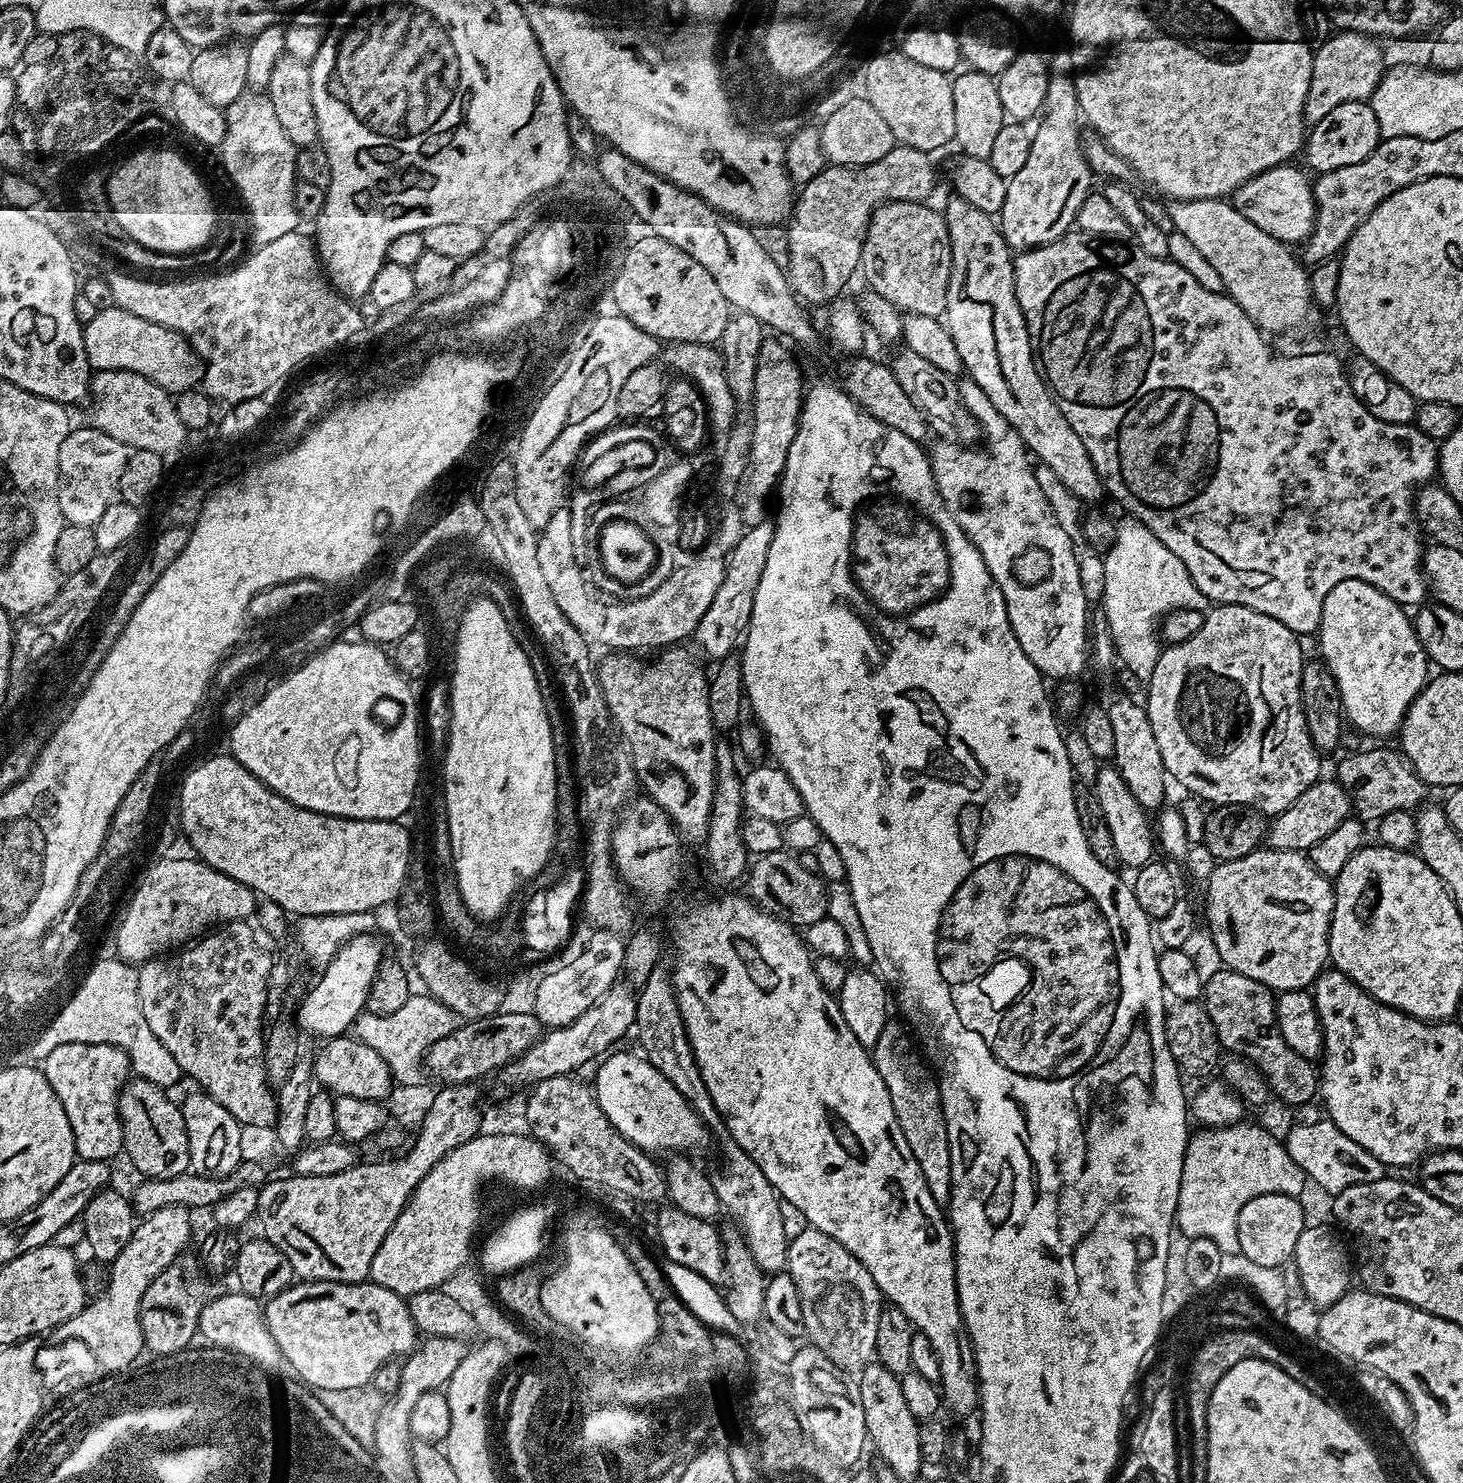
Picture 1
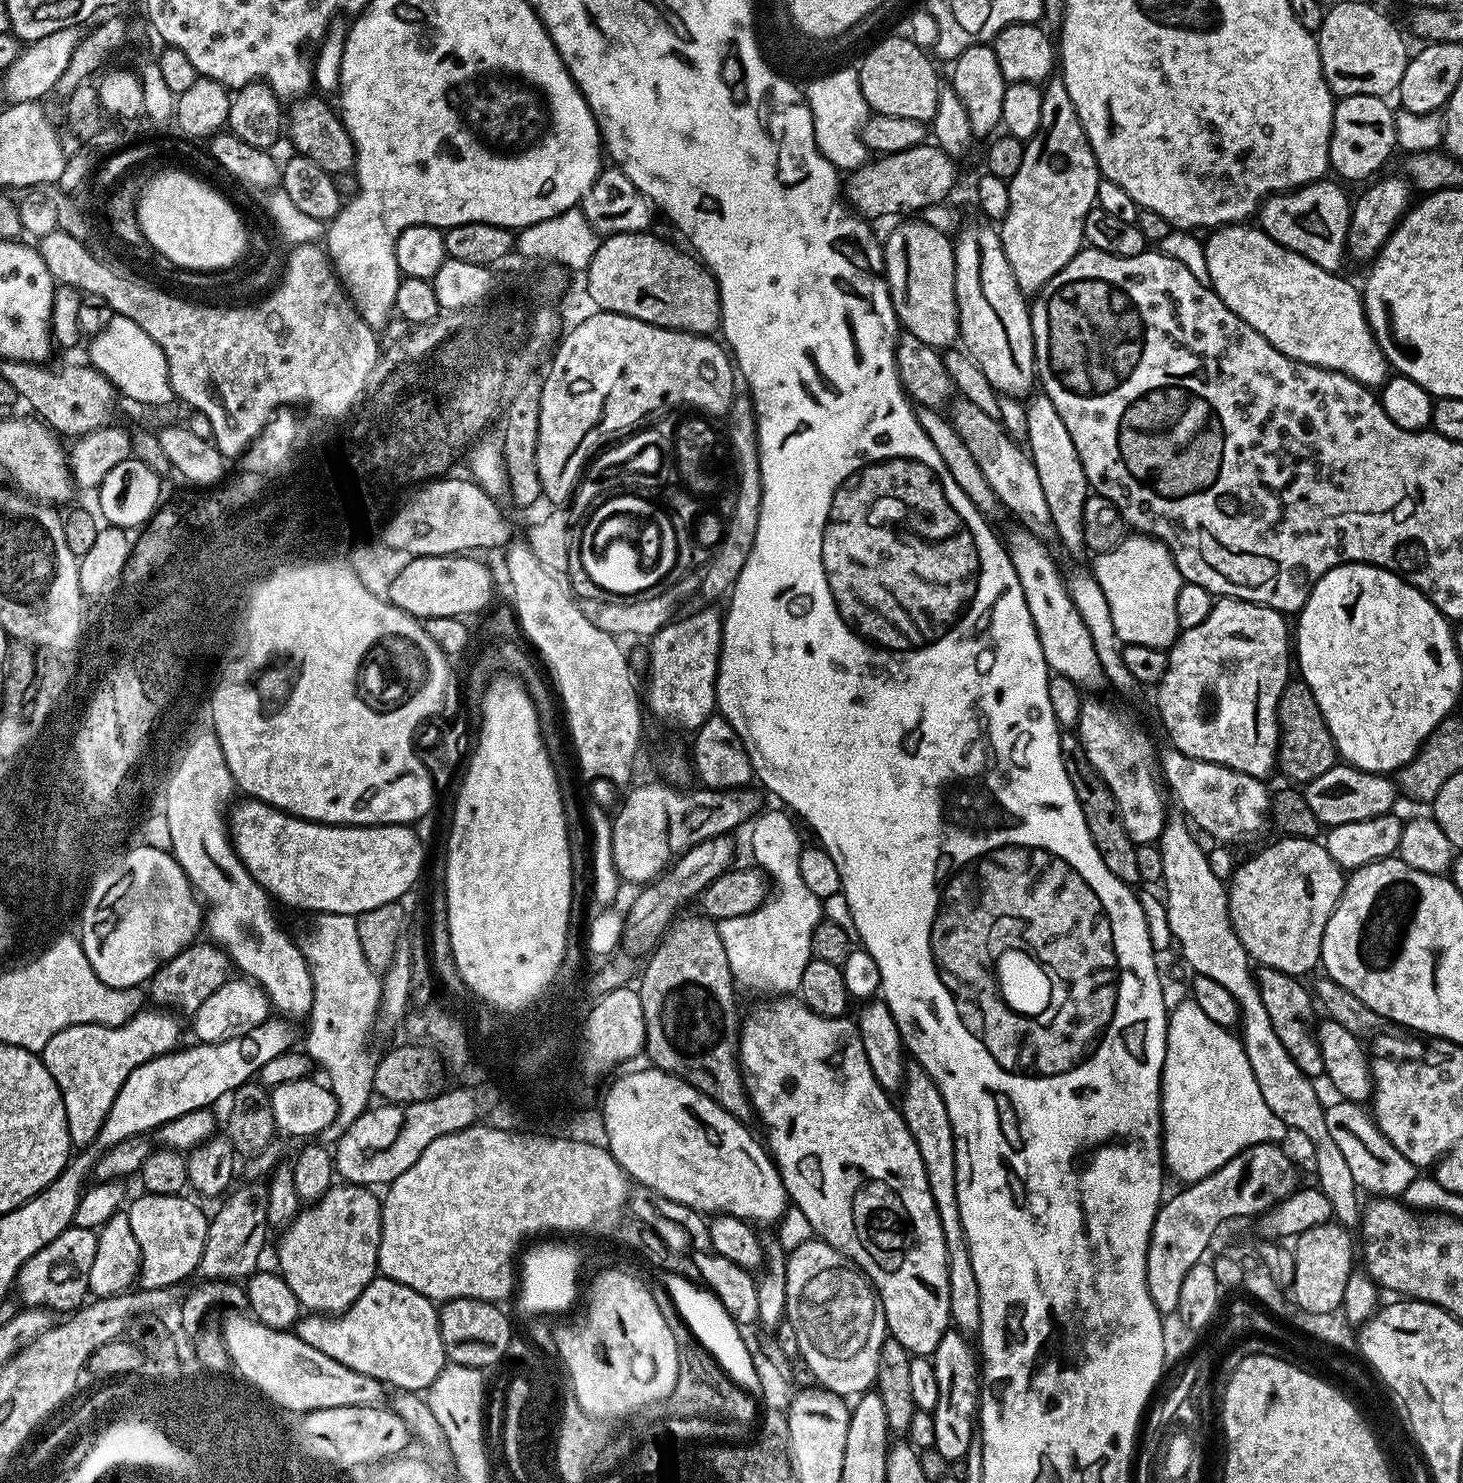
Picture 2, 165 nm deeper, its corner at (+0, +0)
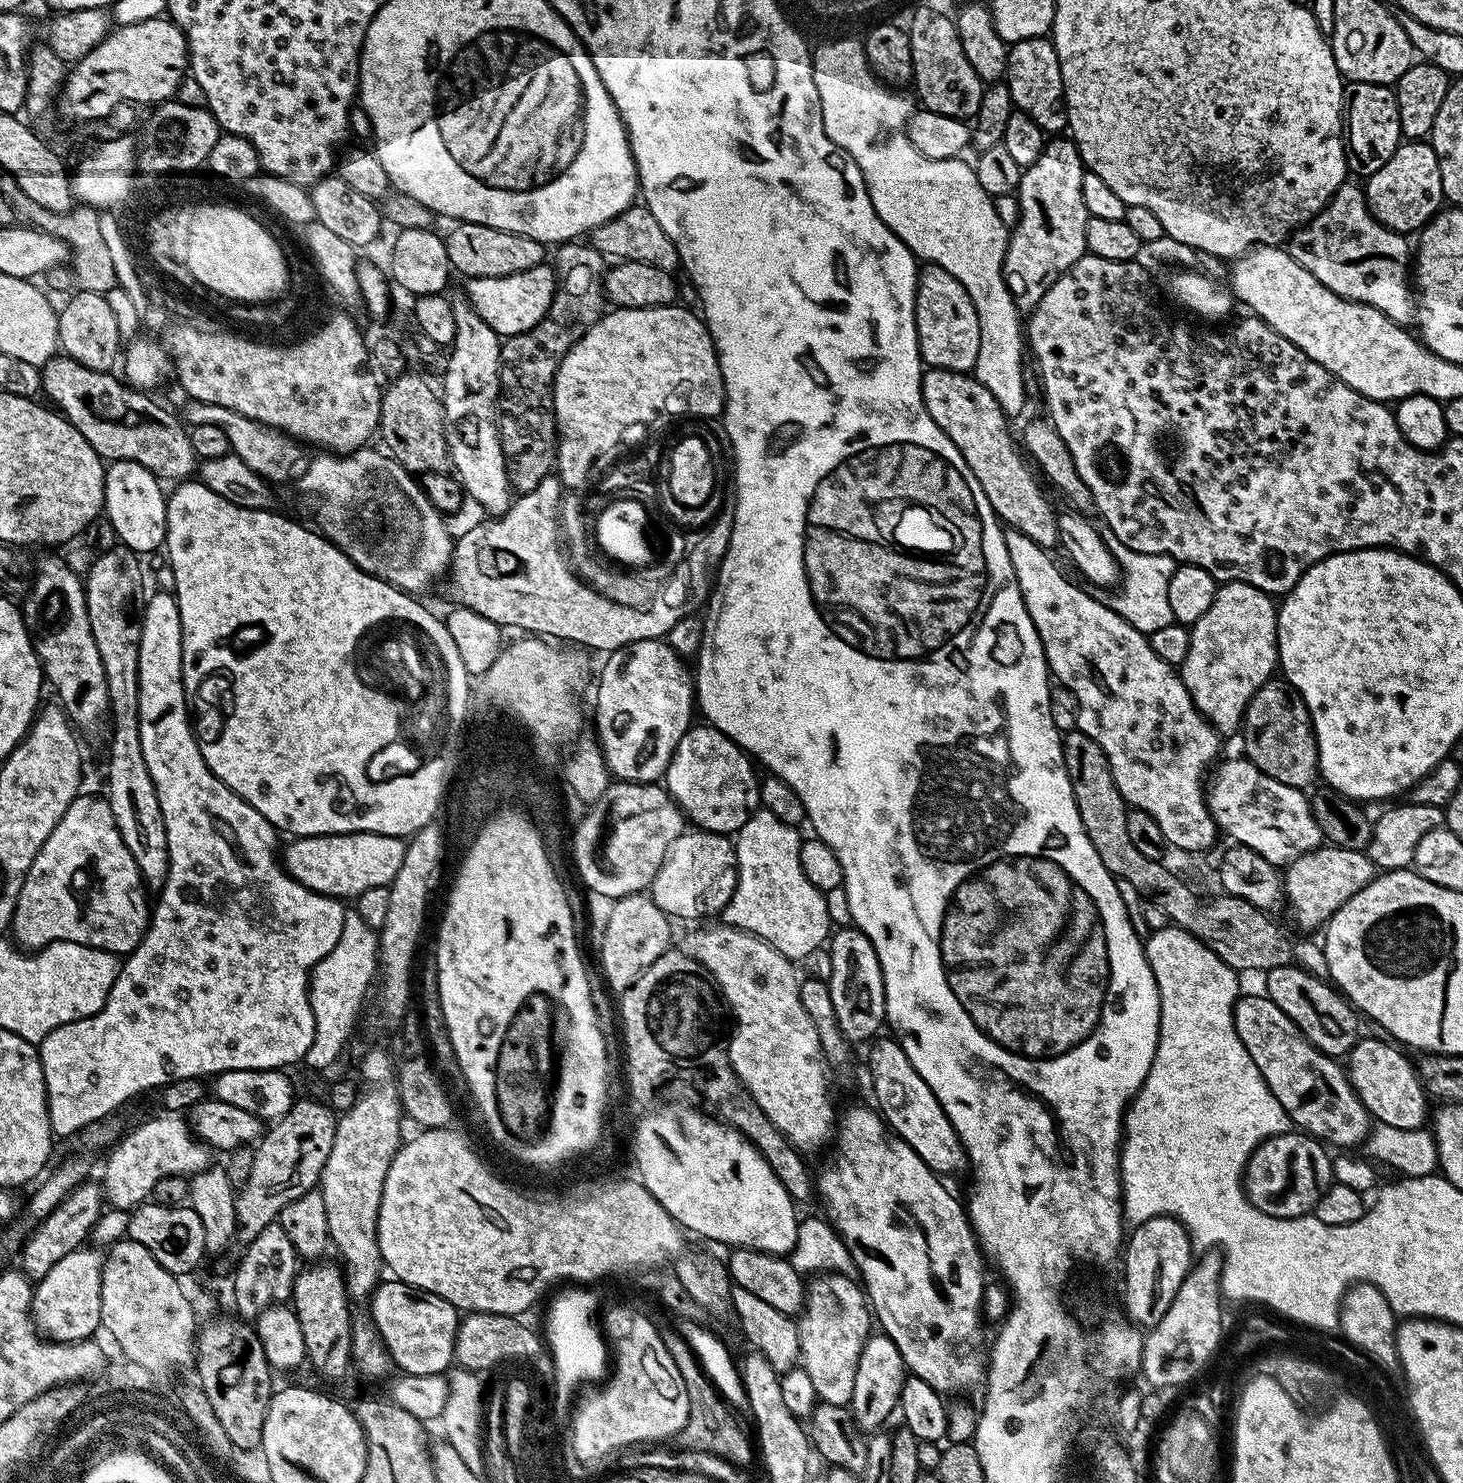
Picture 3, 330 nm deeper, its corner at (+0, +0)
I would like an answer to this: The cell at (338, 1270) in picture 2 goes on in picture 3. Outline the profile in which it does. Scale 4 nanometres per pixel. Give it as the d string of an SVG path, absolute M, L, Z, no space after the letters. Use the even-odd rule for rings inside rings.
M316 1262L297 1271L291 1303L296 1310L298 1326L302 1326L307 1363L316 1367L318 1375L325 1376L328 1380L340 1380L347 1374L350 1364L354 1312L350 1307L341 1265L336 1262L324 1263Z

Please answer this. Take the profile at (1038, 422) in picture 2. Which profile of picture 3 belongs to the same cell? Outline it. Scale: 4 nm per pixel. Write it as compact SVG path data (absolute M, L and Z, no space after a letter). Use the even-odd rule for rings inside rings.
M1060 134L1045 143L1042 154L1038 154L1038 162L1020 173L1020 217L1008 238L1008 249L1004 255L1004 281L1016 311L1021 314L1032 313L1038 302L1042 302L1046 290L1050 290L1050 286L1054 286L1062 274L1069 272L1086 255L1086 222L1089 214L1086 202L1082 202L1082 178L1085 171L1084 159L1080 157L1075 140Z

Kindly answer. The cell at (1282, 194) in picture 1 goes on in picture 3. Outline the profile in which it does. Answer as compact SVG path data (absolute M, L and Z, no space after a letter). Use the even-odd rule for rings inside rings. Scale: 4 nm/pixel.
M1346 182L1313 220L1292 233L1286 251L1294 258L1294 262L1310 270L1310 274L1314 274L1322 286L1334 290L1334 294L1359 304L1374 306L1394 323L1408 326L1414 320L1414 292L1410 287L1410 244L1408 248L1404 240L1407 239L1401 233L1382 226L1373 218L1363 187L1359 183Z

